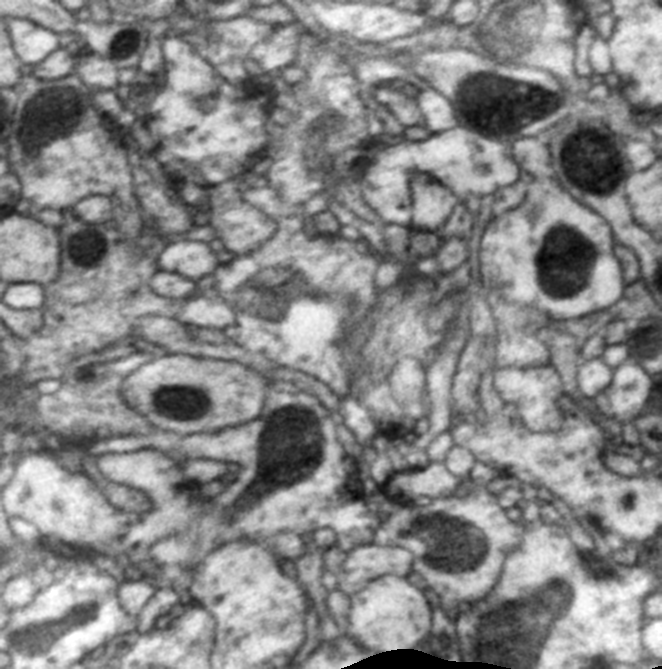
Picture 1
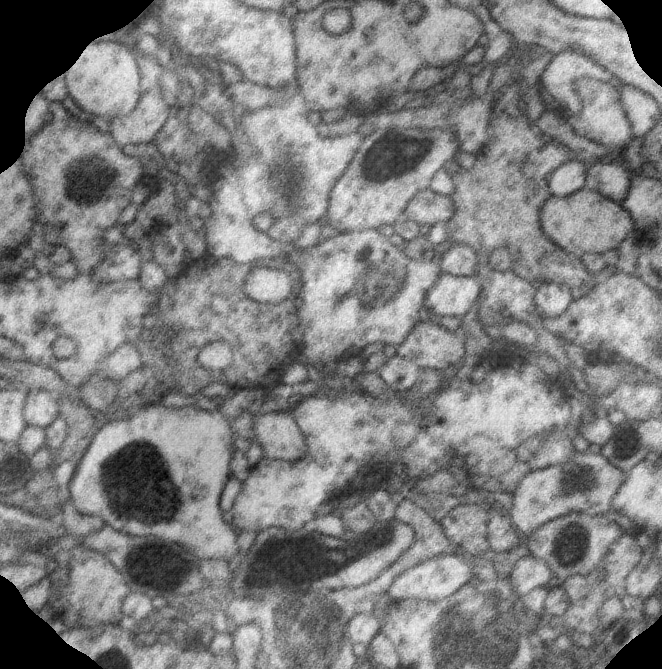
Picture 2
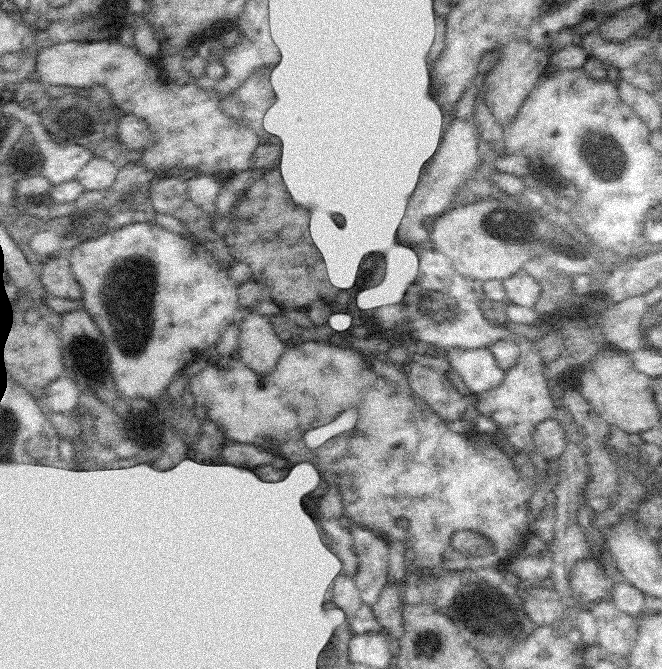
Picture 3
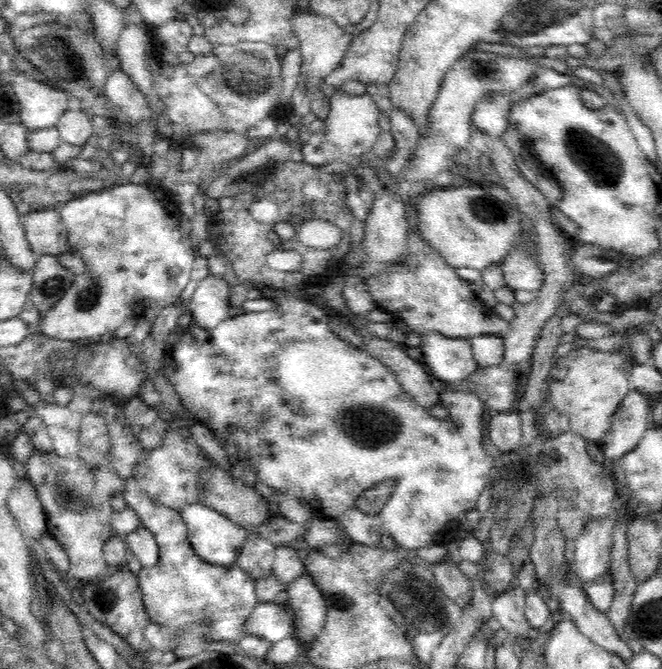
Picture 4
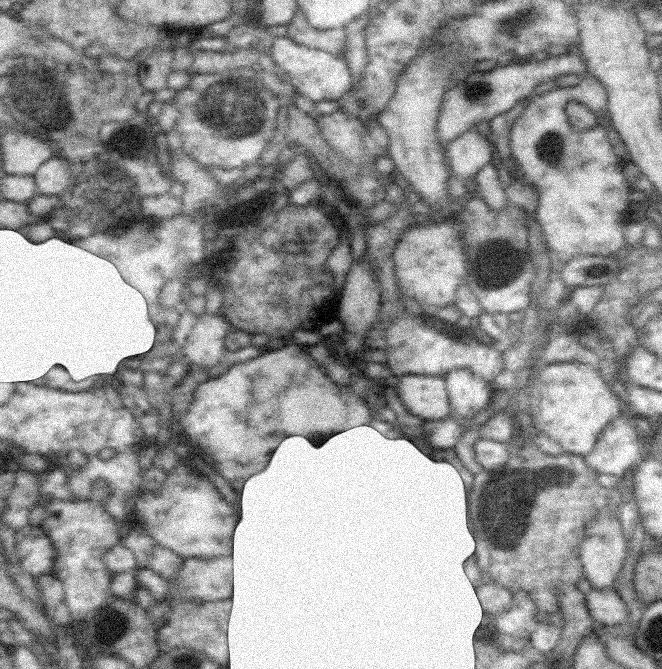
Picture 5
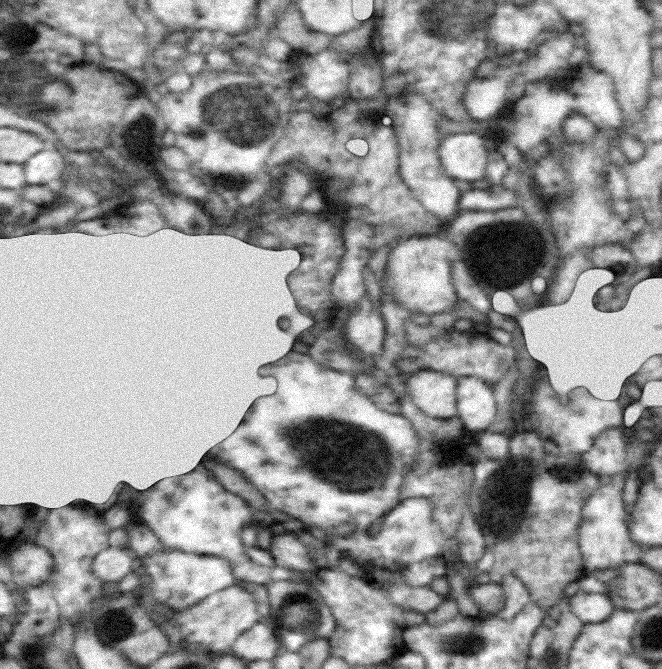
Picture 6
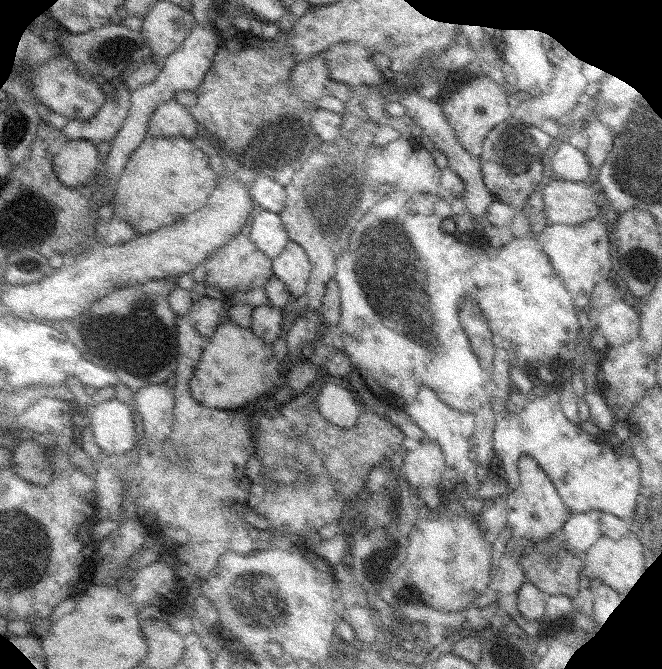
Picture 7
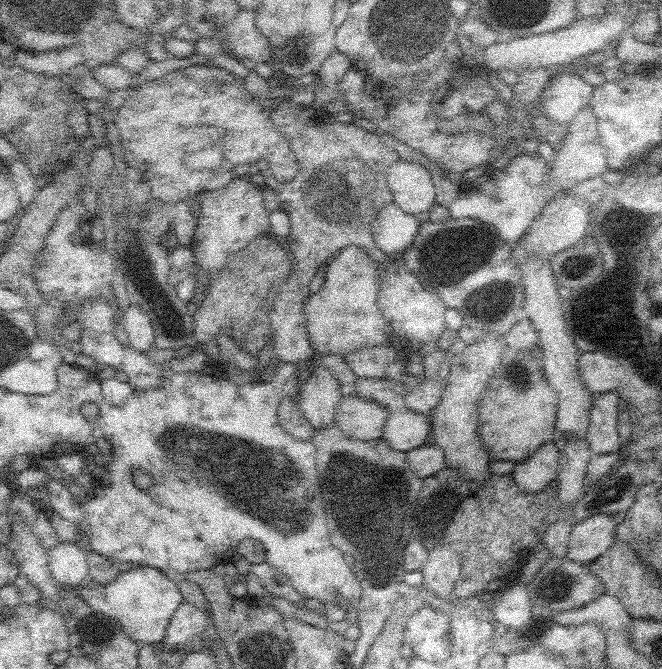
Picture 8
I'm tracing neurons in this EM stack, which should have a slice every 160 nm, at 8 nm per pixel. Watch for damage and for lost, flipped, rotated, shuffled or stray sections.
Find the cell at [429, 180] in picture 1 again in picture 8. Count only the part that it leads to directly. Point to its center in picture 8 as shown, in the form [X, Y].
[138, 324]

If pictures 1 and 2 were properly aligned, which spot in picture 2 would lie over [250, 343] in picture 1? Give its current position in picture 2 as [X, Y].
[375, 241]

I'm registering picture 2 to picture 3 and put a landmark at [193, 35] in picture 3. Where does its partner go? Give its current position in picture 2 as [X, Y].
[10, 246]

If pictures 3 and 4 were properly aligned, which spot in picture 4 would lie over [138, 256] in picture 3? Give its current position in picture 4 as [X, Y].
[119, 220]

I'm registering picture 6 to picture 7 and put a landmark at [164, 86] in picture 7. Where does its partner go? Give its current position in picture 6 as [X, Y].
[616, 479]

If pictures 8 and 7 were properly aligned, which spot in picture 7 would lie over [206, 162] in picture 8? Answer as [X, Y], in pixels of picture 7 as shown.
[282, 569]

